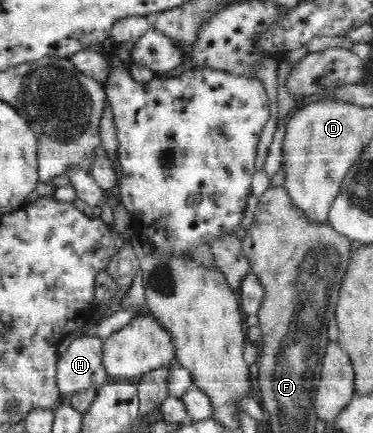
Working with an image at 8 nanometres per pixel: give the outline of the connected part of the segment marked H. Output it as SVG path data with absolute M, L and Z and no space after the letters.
M77 332L61 347L57 360L57 383L65 400L88 387L97 388L111 381L102 366L104 339Z

